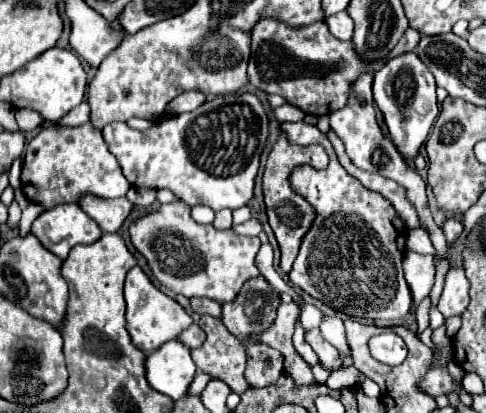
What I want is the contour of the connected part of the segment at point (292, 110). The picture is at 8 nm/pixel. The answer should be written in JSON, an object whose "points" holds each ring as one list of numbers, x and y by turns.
{"points":[[284,104,274,109,274,117,280,124,282,124,283,122,296,122,303,120,305,114,297,107]]}

